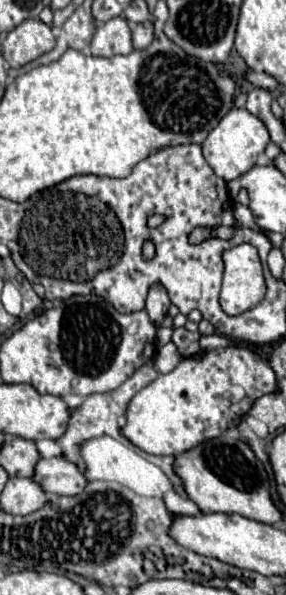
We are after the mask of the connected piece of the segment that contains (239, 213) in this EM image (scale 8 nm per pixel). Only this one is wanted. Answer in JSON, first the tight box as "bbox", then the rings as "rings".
{"bbox":[234,203,260,229],"rings":[[[236,203],[236,207],[234,207],[234,217],[236,217],[236,219],[238,219],[238,223],[240,223],[240,225],[244,225],[244,227],[260,229],[260,227],[254,223],[254,219],[252,219],[250,209],[248,209],[248,207],[244,207],[244,205],[240,205],[240,203]]]}

